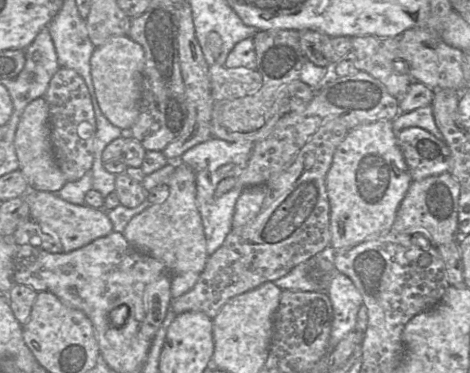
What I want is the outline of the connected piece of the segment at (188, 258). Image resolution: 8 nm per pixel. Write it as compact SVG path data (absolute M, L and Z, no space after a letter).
M176 161L175 169L168 180L170 193L168 198L159 204L152 204L141 213L135 215L126 225L123 236L138 251L161 261L171 276L171 295L180 298L191 290L205 268L209 254L206 249L206 237L202 217L196 198L196 173L187 164Z

